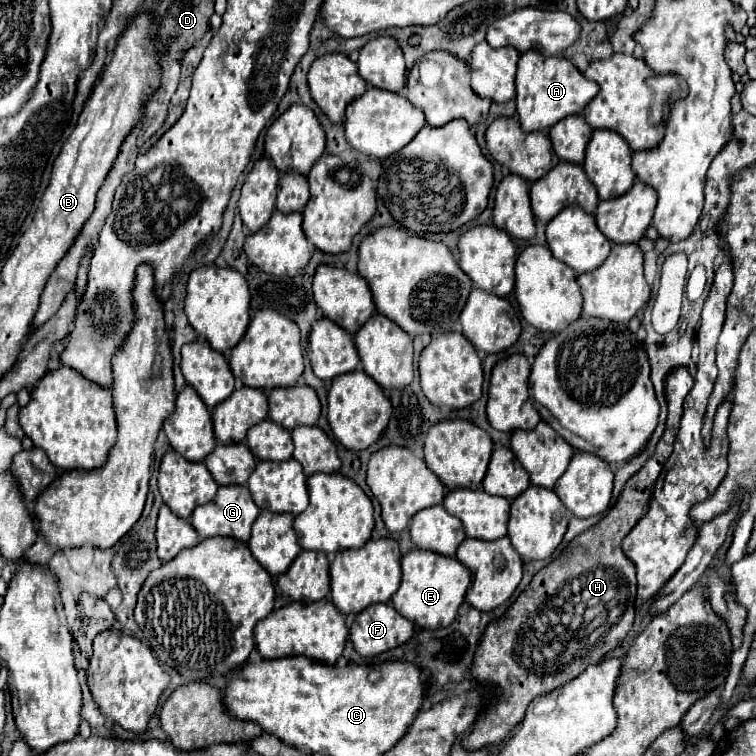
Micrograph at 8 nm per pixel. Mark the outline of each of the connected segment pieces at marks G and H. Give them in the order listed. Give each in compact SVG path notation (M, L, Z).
M241 485L239 487L219 487L211 503L195 507L191 515L191 525L195 527L201 539L221 535L221 537L233 537L233 539L247 543L251 537L251 525L255 523L257 515L259 515L259 507L253 503L247 487L241 487Z
M677 367L669 379L667 379L667 403L669 403L669 415L667 415L667 427L665 435L661 437L661 443L657 443L657 451L651 455L649 463L641 467L623 487L619 501L613 505L613 509L591 529L583 531L579 537L575 537L569 547L547 567L543 567L531 581L531 589L523 591L515 603L509 607L509 611L497 619L491 621L481 635L479 647L475 651L475 659L471 663L471 677L479 683L489 683L493 689L493 703L483 709L483 713L477 717L473 731L461 741L461 745L469 751L483 749L493 743L501 743L509 731L521 723L527 705L537 697L545 695L559 685L575 679L581 675L589 663L599 663L605 653L615 649L627 631L633 627L633 617L635 617L635 569L633 563L623 555L621 551L621 541L623 537L635 527L635 523L647 513L649 501L651 501L651 489L673 453L673 443L679 431L679 419L683 415L683 401L687 393L693 387L693 377L689 375L687 367Z

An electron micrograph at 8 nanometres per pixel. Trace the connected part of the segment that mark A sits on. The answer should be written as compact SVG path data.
M527 51L519 57L517 65L517 113L523 131L543 131L553 127L567 115L581 113L585 105L597 95L597 83L585 79L579 69L565 57L543 57L537 51Z

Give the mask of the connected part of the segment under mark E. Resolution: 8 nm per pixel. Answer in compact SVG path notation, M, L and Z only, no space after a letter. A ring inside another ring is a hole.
M411 549L407 555L403 555L401 571L403 581L391 599L393 607L423 629L449 627L449 623L453 623L453 619L457 617L459 605L465 599L465 591L471 583L471 571L455 557L437 555L423 549Z

